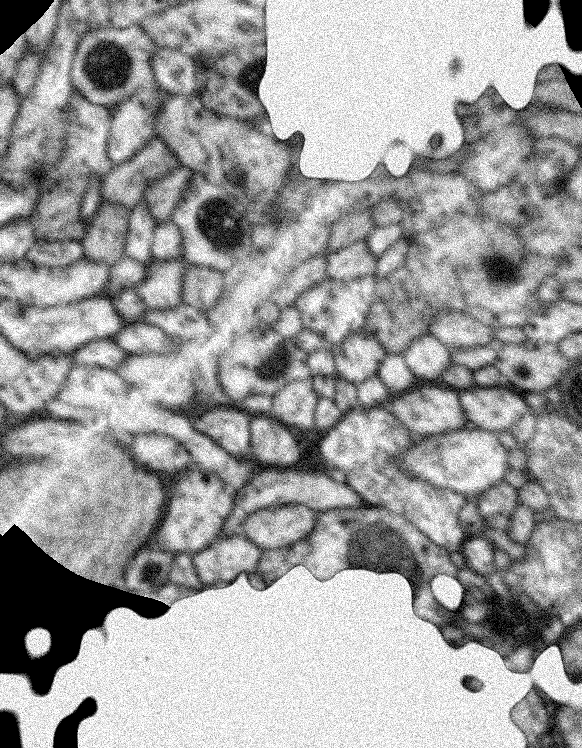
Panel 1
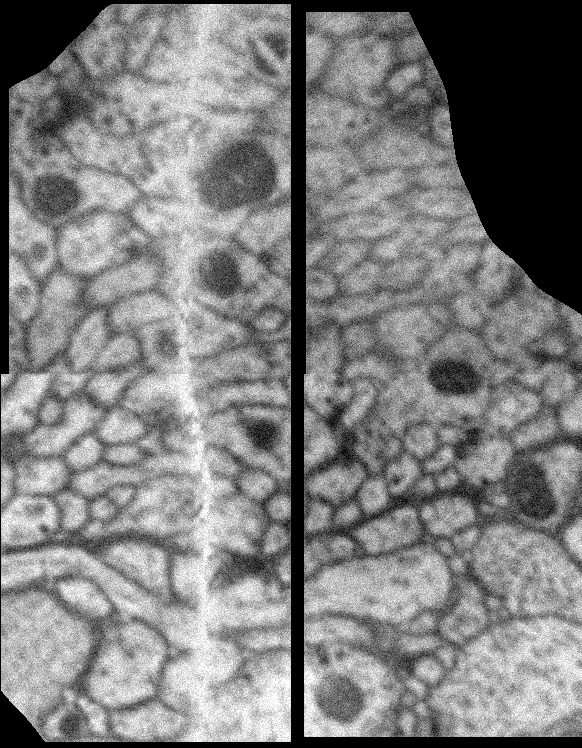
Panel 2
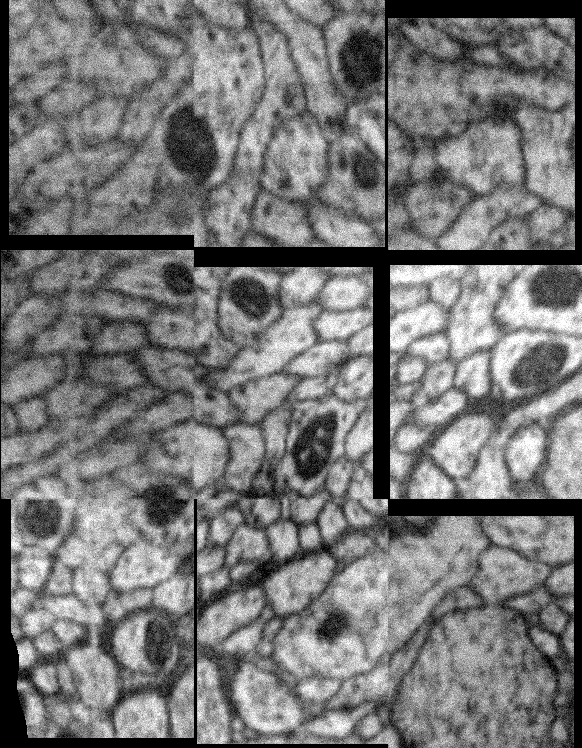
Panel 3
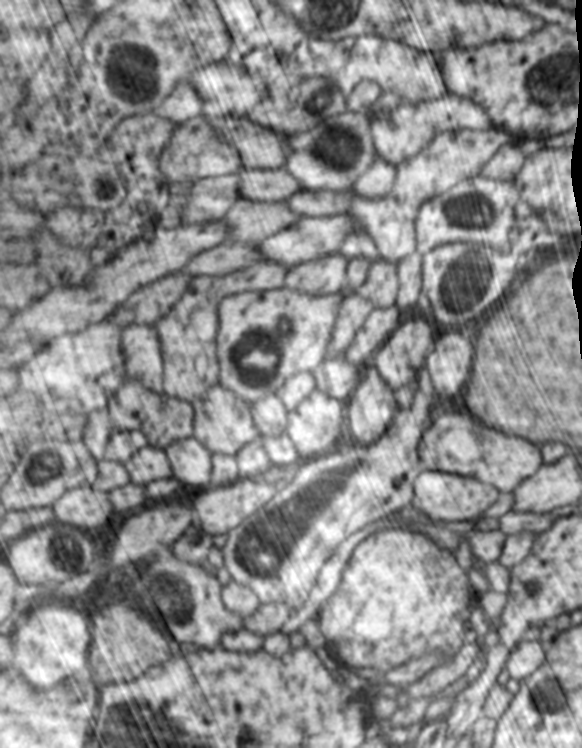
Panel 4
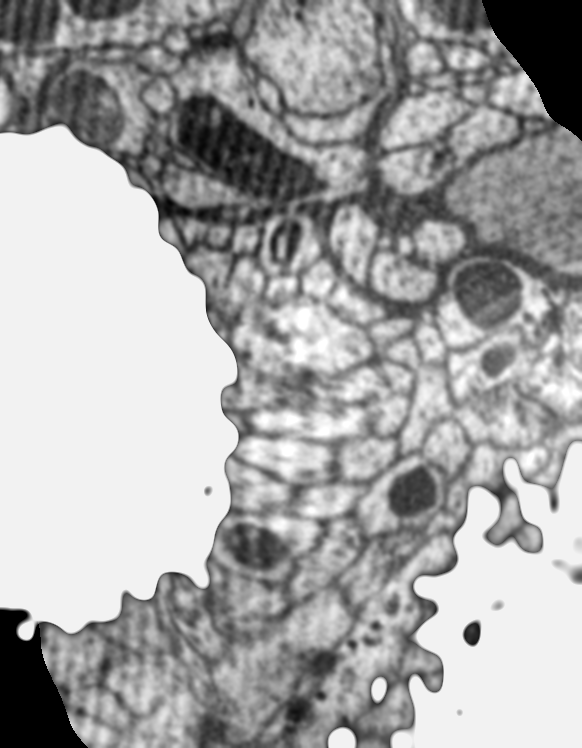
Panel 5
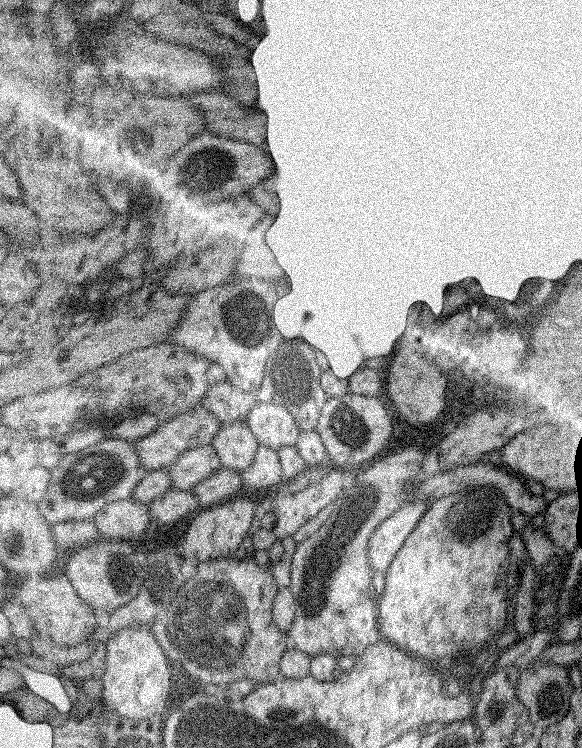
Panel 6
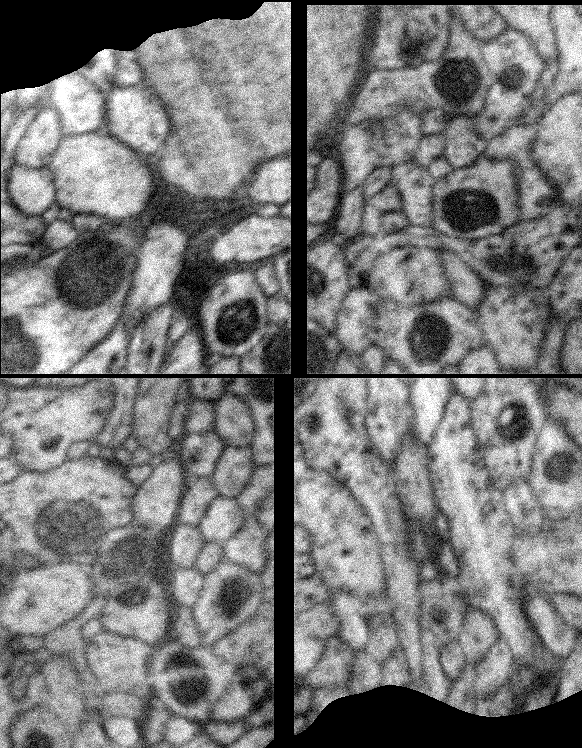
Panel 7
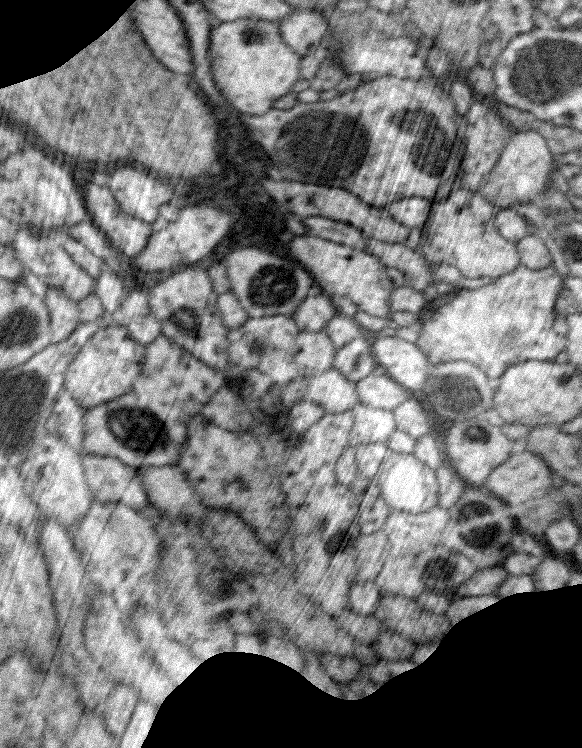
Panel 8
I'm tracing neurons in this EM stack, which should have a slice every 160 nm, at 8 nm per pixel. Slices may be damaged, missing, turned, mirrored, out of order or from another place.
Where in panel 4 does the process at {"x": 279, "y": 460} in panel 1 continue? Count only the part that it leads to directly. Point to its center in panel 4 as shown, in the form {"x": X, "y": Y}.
{"x": 371, "y": 408}

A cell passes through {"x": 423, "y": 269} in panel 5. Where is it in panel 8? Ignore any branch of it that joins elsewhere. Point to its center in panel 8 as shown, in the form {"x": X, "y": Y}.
{"x": 124, "y": 232}

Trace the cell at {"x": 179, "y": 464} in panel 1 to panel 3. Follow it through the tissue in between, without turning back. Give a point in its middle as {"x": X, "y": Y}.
{"x": 523, "y": 452}

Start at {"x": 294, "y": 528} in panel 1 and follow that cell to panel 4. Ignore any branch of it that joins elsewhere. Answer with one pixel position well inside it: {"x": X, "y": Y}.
{"x": 451, "y": 498}

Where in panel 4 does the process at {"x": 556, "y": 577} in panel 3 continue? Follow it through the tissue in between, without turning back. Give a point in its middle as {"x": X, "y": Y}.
{"x": 557, "y": 485}

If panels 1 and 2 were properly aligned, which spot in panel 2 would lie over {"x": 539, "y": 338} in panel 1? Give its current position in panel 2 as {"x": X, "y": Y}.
{"x": 490, "y": 432}

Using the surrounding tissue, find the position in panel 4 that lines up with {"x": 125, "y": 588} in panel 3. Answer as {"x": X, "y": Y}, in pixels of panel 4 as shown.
{"x": 19, "y": 507}

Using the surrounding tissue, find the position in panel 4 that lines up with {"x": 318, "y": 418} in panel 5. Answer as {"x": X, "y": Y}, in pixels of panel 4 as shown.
{"x": 270, "y": 254}

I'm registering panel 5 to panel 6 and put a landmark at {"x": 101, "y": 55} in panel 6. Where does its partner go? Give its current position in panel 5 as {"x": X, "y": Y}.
{"x": 223, "y": 686}

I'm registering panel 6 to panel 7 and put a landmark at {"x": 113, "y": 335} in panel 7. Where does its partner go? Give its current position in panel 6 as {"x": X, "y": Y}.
{"x": 394, "y": 530}

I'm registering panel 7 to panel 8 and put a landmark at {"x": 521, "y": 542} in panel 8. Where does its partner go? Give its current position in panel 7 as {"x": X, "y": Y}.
{"x": 161, "y": 716}

